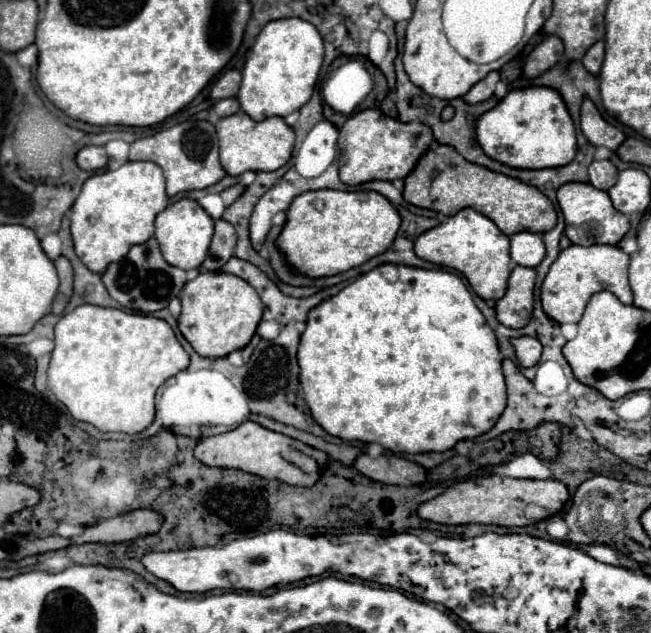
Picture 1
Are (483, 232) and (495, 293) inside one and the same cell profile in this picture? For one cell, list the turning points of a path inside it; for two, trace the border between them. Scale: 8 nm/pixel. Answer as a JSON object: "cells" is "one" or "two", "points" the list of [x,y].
{"cells":"one","points":[[494,273]]}

